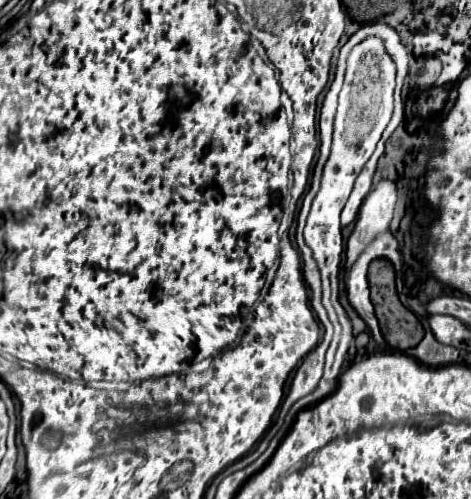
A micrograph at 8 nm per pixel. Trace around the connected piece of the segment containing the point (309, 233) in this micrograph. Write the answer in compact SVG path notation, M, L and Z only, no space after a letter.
M366 36L360 44L356 44L346 60L346 76L344 86L338 98L338 112L334 120L334 140L332 140L332 152L324 166L322 184L320 190L312 202L308 222L304 228L304 240L312 248L314 258L322 272L322 302L334 302L334 310L338 320L344 316L342 308L338 306L338 292L334 294L330 276L336 272L342 264L342 252L344 252L344 240L342 240L342 226L340 226L340 212L352 192L352 184L366 164L366 160L372 156L386 124L392 116L392 92L394 92L394 60L390 60L390 54L386 52L384 40L378 36Z

